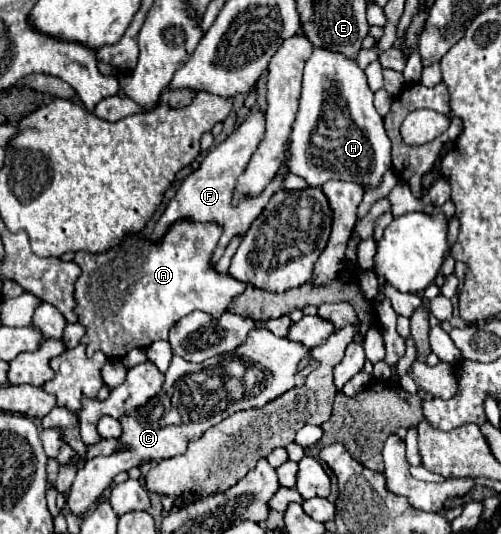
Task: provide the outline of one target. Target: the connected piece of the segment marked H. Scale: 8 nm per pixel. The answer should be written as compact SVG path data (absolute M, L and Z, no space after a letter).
M313 49L309 61L305 63L303 73L303 91L299 99L299 111L291 131L289 145L289 171L305 179L313 187L321 187L329 179L345 179L359 183L365 191L377 189L383 181L383 175L391 167L391 139L385 133L383 117L373 107L373 93L367 87L365 73L357 67L355 61L347 59L341 53L327 49Z

